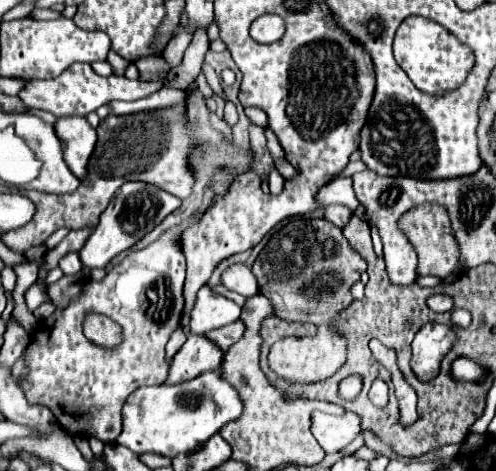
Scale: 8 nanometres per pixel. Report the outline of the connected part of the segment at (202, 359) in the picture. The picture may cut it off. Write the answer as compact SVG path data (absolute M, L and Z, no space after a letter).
M189 334L187 342L171 360L167 382L181 384L183 380L199 376L199 372L219 368L221 362L223 362L223 350L215 342L211 342L207 336Z

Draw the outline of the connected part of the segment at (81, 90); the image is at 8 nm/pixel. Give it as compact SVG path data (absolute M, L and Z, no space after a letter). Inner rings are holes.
M73 64L67 68L61 76L51 80L31 80L27 86L19 92L19 98L29 106L37 110L47 110L61 116L87 116L89 112L97 110L99 106L113 102L113 100L137 100L143 96L149 96L157 92L163 86L163 82L141 82L141 80L127 80L123 76L99 76L93 72L87 64Z

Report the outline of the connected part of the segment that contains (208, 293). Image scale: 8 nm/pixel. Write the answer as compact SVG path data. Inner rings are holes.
M203 286L191 310L191 332L207 334L217 326L239 320L239 314L241 308L231 298L217 294L211 286Z

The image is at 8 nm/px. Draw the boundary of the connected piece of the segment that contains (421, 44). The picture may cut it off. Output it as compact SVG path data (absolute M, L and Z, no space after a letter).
M409 16L397 30L395 60L421 92L427 92L429 96L441 96L459 88L467 80L475 64L475 54L469 46L459 44L459 40L455 40L455 36L441 24L425 24L425 18Z

